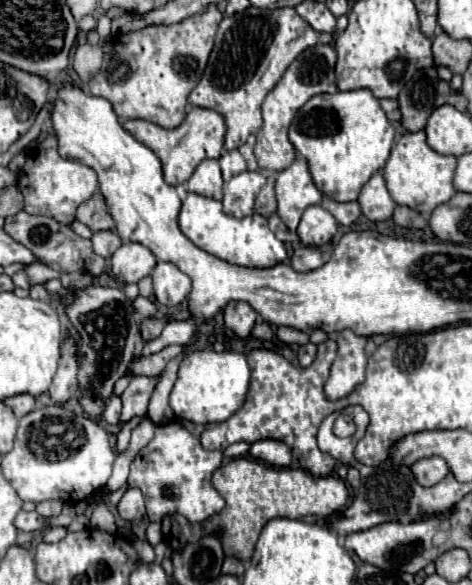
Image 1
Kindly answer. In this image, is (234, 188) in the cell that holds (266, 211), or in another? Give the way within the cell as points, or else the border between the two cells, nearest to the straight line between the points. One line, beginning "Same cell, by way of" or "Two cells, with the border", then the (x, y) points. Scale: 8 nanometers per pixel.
Two cells, with the border (255, 213), (256, 196), (258, 196), (258, 194), (262, 191), (262, 188), (266, 185), (267, 174)

